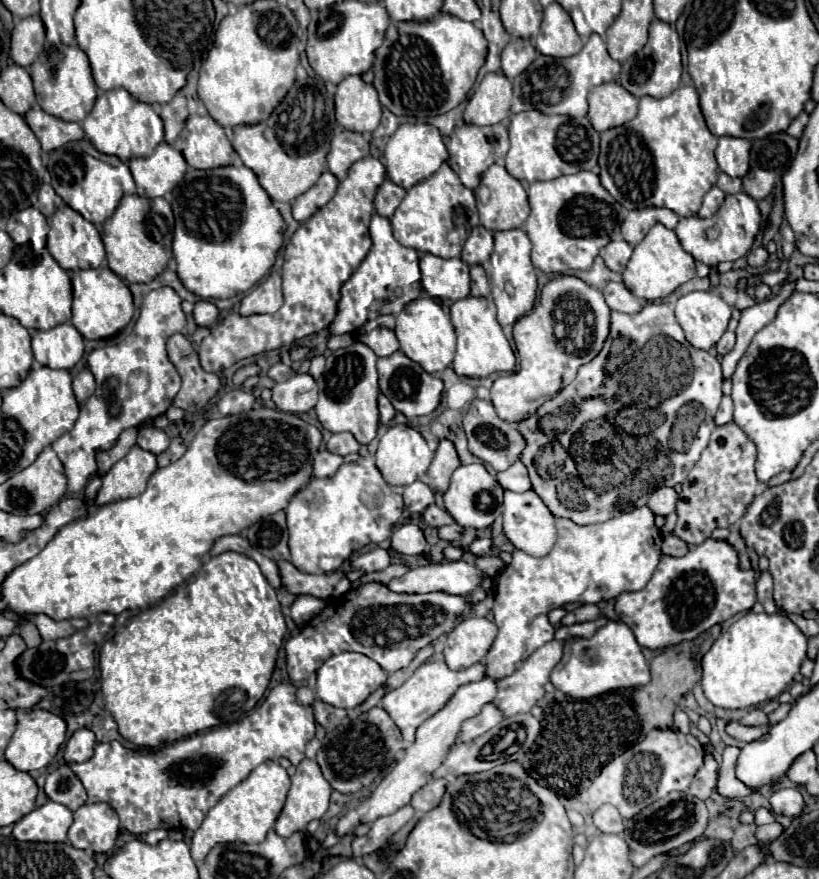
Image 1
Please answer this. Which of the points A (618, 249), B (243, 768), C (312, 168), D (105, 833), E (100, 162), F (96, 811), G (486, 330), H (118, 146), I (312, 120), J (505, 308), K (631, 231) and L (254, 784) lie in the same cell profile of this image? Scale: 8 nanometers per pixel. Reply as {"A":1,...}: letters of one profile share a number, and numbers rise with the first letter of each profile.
{"A":1,"B":2,"C":3,"D":4,"E":5,"F":4,"G":6,"H":7,"I":3,"J":8,"K":9,"L":10}

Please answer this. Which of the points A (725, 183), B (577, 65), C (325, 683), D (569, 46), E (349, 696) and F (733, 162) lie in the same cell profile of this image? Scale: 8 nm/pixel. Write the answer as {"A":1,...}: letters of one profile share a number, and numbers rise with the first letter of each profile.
{"A":1,"B":2,"C":3,"D":4,"E":3,"F":5}

